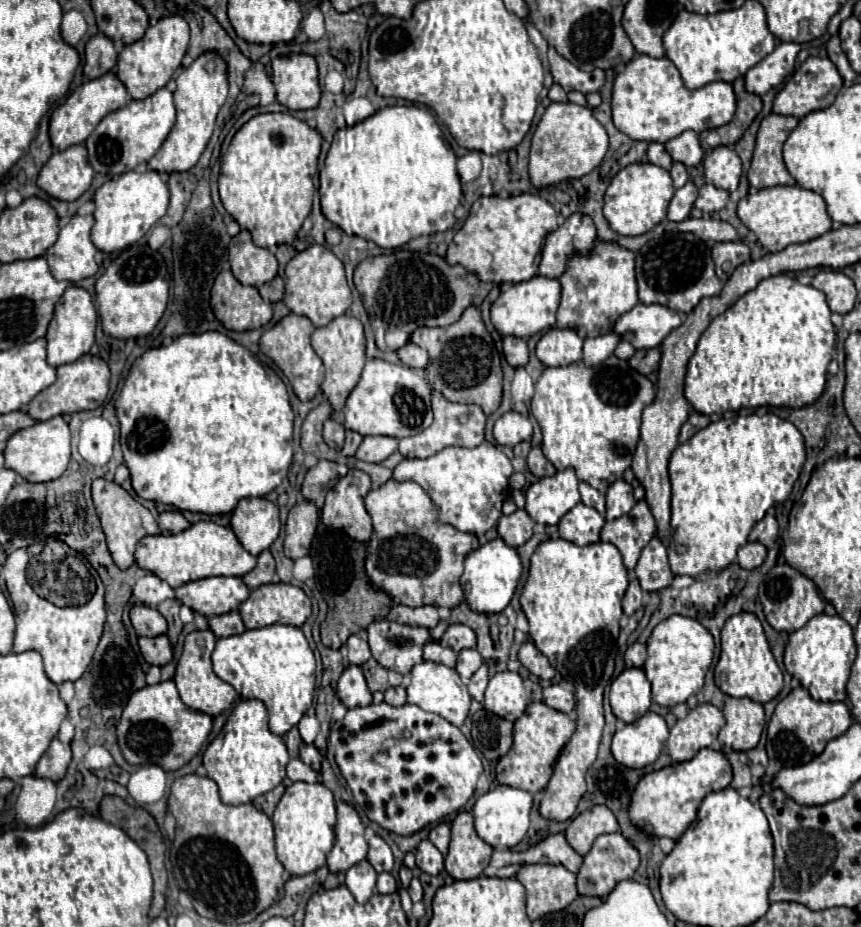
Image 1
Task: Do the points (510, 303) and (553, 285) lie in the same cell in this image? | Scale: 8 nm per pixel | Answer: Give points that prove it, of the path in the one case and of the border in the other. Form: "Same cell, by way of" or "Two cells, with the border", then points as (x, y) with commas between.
Same cell, by way of (521, 303), (532, 297)

